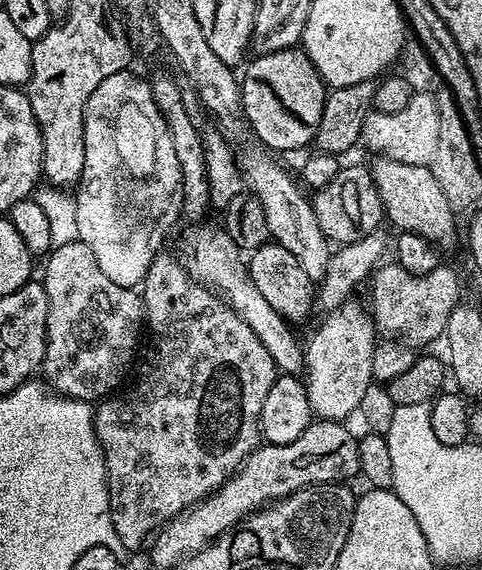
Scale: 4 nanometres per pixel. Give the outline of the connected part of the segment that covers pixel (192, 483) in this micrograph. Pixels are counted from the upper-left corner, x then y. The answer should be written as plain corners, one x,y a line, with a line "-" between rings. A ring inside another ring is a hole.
158,253
147,272
139,293
143,307
143,322
147,327
147,342
149,338
149,351
145,354
145,363
141,367
139,367
140,365
136,367
136,370
138,370
137,375
135,375
136,370
132,375
132,378
134,377
133,382
131,378
116,392
108,395
96,407
93,415
95,432
105,457
105,475
109,481
111,524
115,524
115,532
119,535
119,540
123,540
126,551
129,552
139,549
141,545
144,547
150,541
151,535
159,531
166,522
171,521
175,516
179,516
184,510
190,510
195,503
202,502
204,498
214,494
233,475
233,471
244,462
245,457
251,451
257,449
262,441
261,413
263,412
263,400
267,400
267,392
271,388
271,384
279,377
279,371
271,358
271,353
267,352
255,332
247,326
223,297
218,296
208,286
197,282
178,259
176,262
169,254

